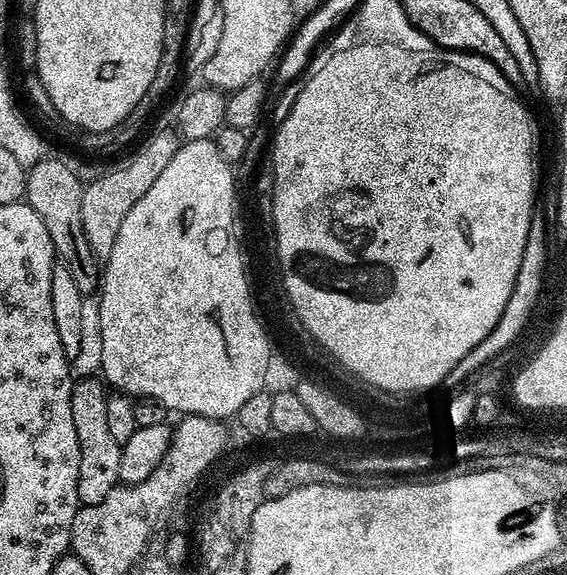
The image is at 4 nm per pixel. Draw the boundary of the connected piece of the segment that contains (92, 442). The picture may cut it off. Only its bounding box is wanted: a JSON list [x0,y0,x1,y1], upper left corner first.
[70,378,122,505]

